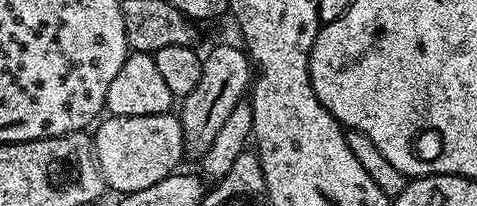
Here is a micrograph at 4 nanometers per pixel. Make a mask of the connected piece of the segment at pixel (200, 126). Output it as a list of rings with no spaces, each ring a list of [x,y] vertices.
[[[240,44],[237,45],[217,45],[209,54],[206,52],[201,63],[199,84],[195,86],[195,91],[191,91],[191,95],[187,95],[180,102],[179,116],[183,127],[183,139],[190,154],[203,154],[207,151],[207,147],[211,147],[211,143],[215,143],[215,135],[219,135],[223,122],[243,100],[250,88],[249,55]]]

